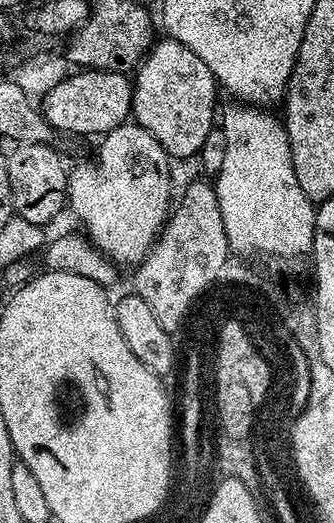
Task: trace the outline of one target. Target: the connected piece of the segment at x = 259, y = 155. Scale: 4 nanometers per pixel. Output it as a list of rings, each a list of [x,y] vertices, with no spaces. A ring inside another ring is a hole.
[[[231,103],[221,113],[221,130],[225,135],[225,159],[221,162],[221,171],[213,177],[217,203],[221,211],[221,220],[228,236],[230,252],[240,250],[268,249],[276,255],[286,258],[298,258],[311,248],[315,234],[316,206],[301,191],[297,183],[297,171],[293,171],[293,155],[289,147],[289,135],[286,124],[263,107],[246,103]]]

